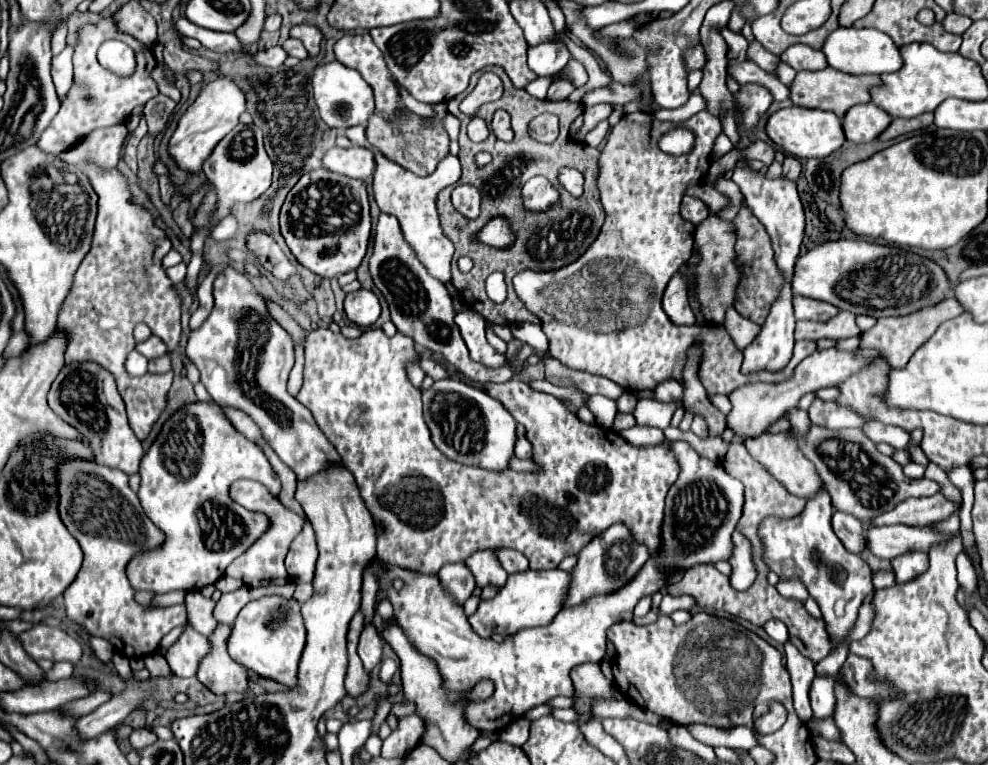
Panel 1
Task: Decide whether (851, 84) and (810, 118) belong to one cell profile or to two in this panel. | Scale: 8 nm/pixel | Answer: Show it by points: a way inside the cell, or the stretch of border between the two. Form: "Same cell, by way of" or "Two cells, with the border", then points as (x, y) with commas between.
Two cells, with the border (794, 105), (797, 105), (798, 107), (805, 107), (808, 109), (821, 109), (822, 111), (831, 111), (832, 113), (835, 113), (838, 117), (841, 118)

